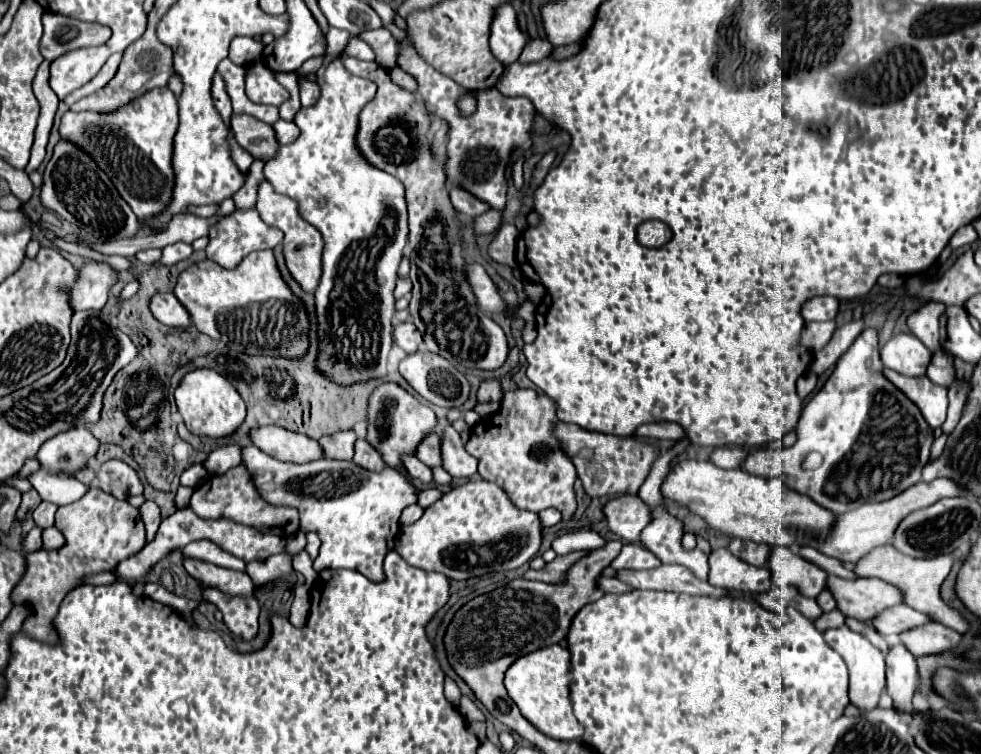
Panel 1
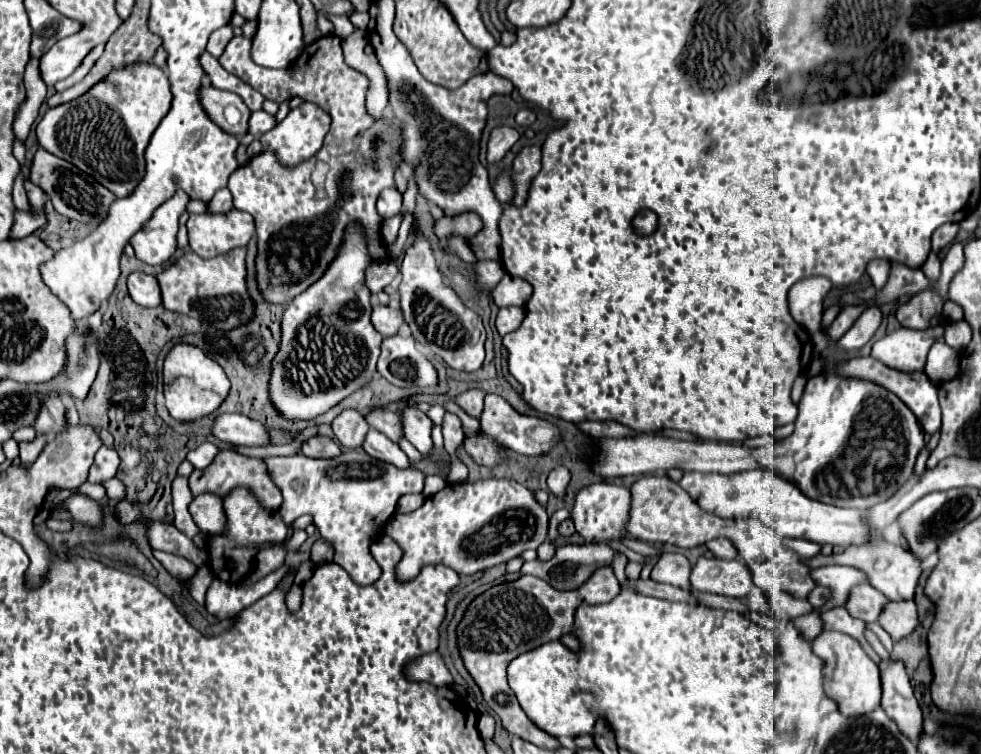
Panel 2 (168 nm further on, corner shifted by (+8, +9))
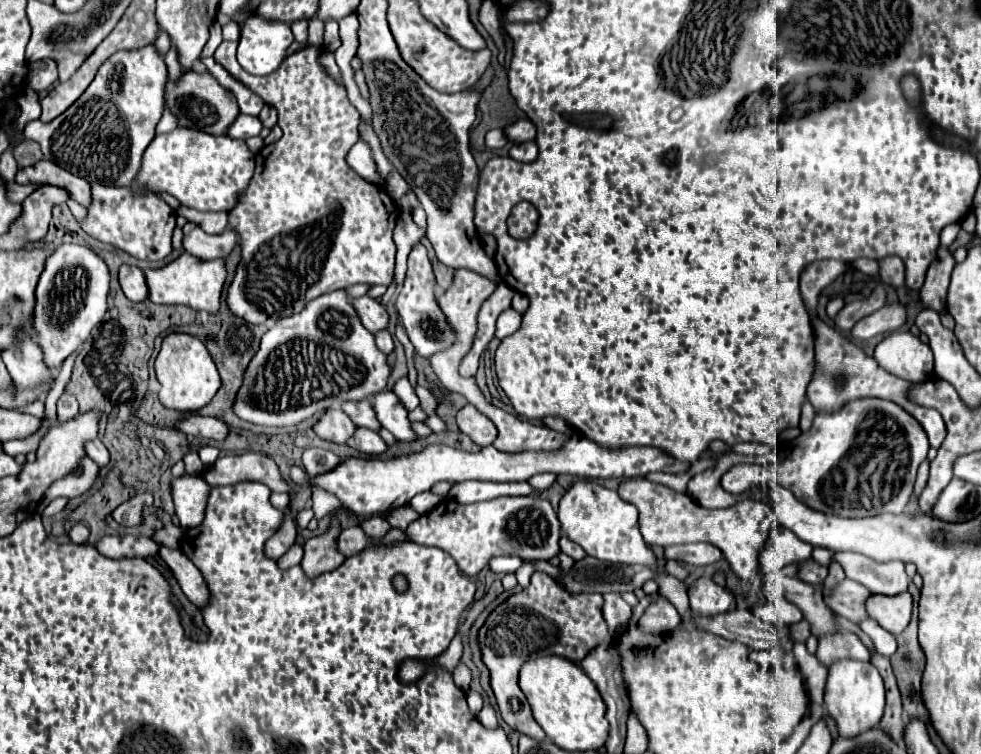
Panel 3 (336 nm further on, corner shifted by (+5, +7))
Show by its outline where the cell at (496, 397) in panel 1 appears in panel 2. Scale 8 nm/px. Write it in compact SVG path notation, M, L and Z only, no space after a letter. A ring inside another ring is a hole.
M470 388L470 390L466 390L466 392L462 392L462 394L458 394L458 396L454 396L452 398L452 402L456 402L458 406L462 406L468 414L472 414L472 416L480 416L480 412L482 412L482 404L484 404L484 396L486 396L486 392L484 390L480 390L480 388Z

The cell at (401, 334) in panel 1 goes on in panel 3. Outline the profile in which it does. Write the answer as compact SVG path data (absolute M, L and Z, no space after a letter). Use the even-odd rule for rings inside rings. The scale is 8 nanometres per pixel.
M361 296L361 298L353 298L351 300L361 324L369 330L369 332L375 332L375 330L385 330L387 328L387 322L389 322L389 316L387 316L387 310L373 298L369 296Z

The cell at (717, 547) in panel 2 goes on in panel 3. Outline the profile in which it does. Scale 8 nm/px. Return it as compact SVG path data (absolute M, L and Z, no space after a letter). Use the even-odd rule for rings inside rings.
M681 544L681 546L667 546L665 548L665 558L667 560L677 560L683 564L691 564L691 566L707 566L707 564L715 564L723 558L721 550L711 546L711 544Z

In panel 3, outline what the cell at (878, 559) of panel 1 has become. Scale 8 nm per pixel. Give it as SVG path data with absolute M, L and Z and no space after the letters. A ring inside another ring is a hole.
M835 552L833 560L841 564L845 576L863 584L873 594L899 594L907 590L909 578L903 562L875 562L855 552Z

